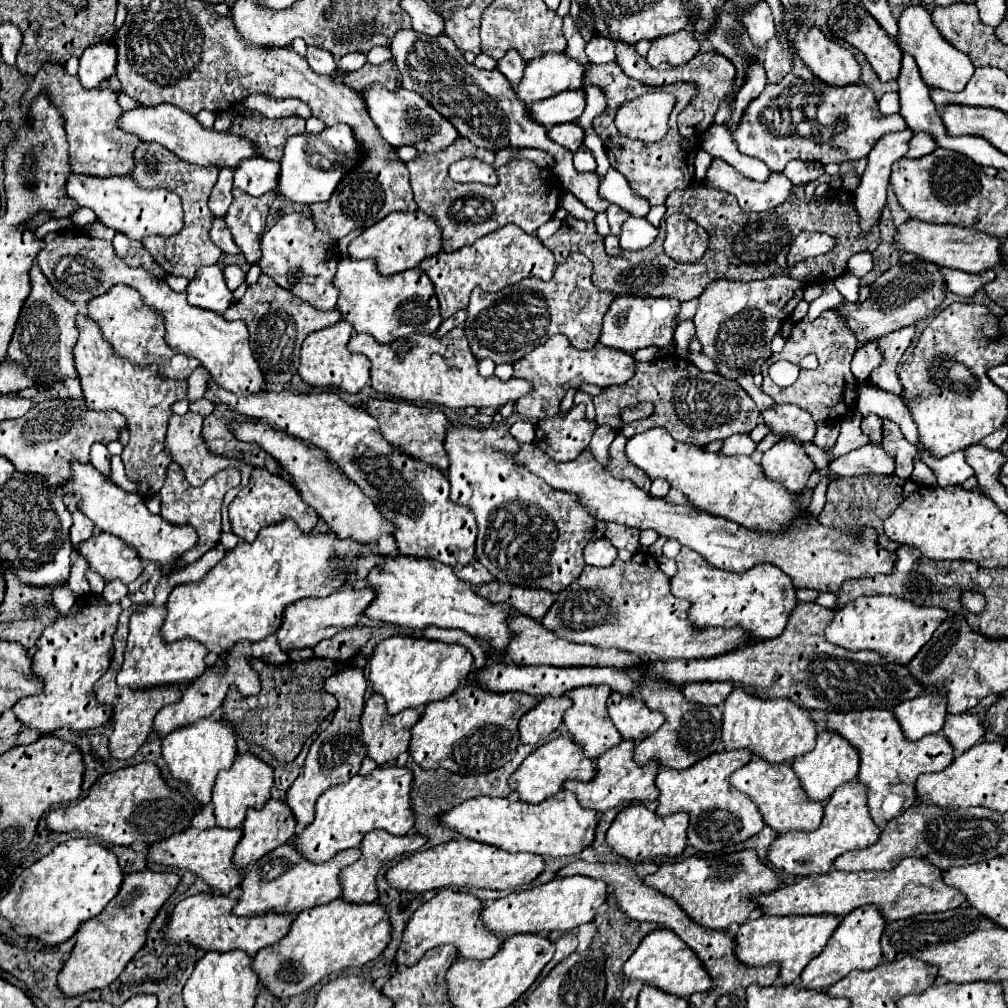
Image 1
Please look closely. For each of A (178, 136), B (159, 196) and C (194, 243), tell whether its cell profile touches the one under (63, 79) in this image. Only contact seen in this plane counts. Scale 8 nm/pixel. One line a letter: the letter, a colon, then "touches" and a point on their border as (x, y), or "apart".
A: touches (126, 131)
B: touches (100, 176)
C: touches (133, 158)

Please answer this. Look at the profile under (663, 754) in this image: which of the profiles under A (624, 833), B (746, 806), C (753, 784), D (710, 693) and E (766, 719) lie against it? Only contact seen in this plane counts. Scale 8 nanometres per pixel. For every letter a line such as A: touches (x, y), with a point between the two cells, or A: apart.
A: apart
B: touches (692, 765)
C: apart
D: touches (697, 702)
E: touches (721, 728)

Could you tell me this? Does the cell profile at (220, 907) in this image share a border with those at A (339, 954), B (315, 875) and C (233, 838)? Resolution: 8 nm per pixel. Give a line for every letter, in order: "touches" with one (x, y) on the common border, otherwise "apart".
A: touches (279, 938)
B: touches (259, 915)
C: touches (220, 893)

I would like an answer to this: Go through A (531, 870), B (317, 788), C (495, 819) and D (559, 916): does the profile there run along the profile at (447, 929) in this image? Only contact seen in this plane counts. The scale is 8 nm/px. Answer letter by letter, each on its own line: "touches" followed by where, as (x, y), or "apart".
A: touches (453, 888)
B: apart
C: apart
D: touches (486, 925)

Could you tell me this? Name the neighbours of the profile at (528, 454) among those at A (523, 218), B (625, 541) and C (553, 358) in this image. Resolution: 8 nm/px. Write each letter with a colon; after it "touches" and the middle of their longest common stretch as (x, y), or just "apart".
A: apart
B: touches (623, 524)
C: apart

